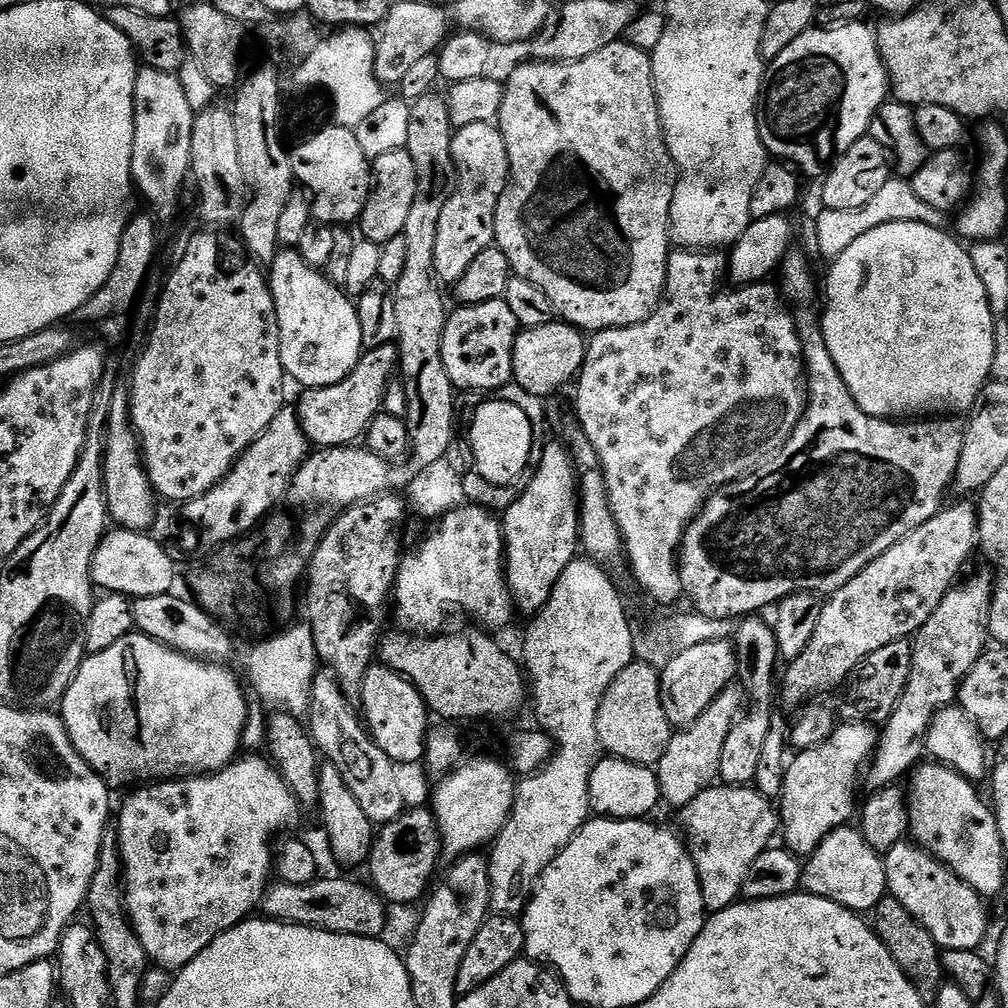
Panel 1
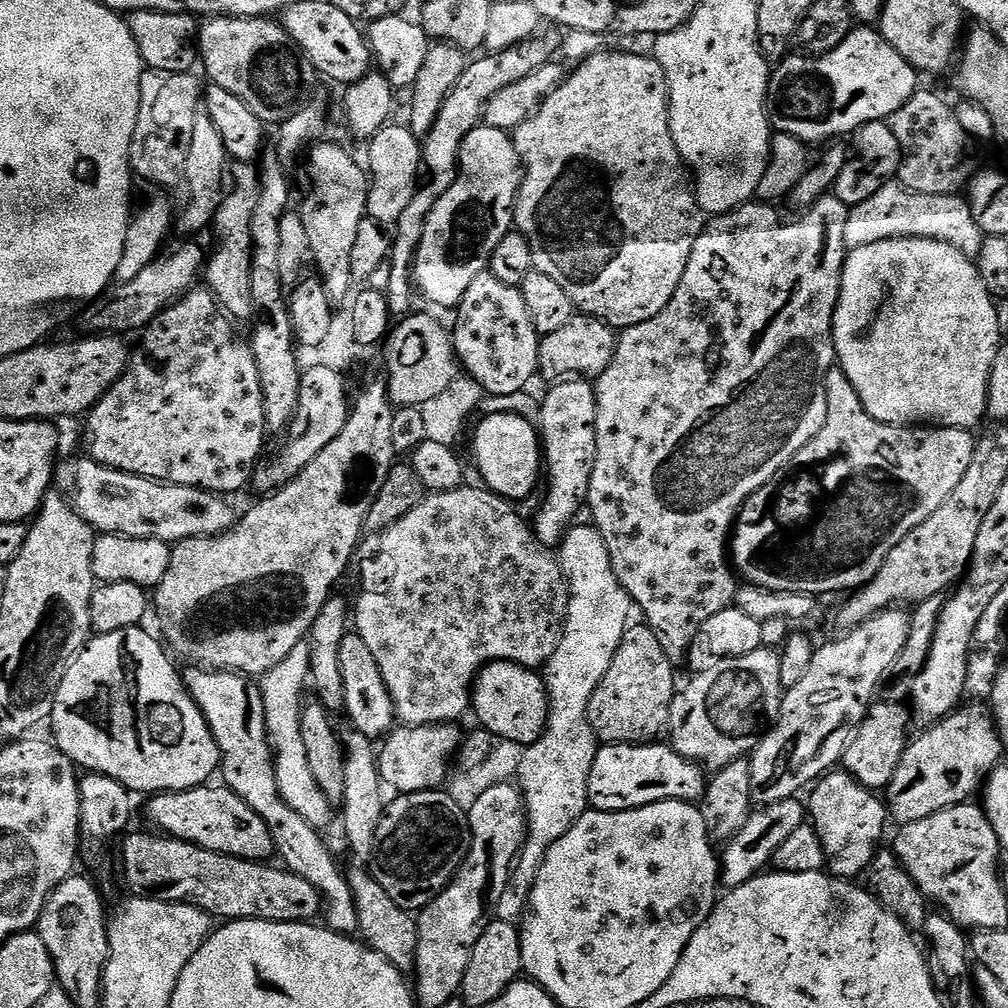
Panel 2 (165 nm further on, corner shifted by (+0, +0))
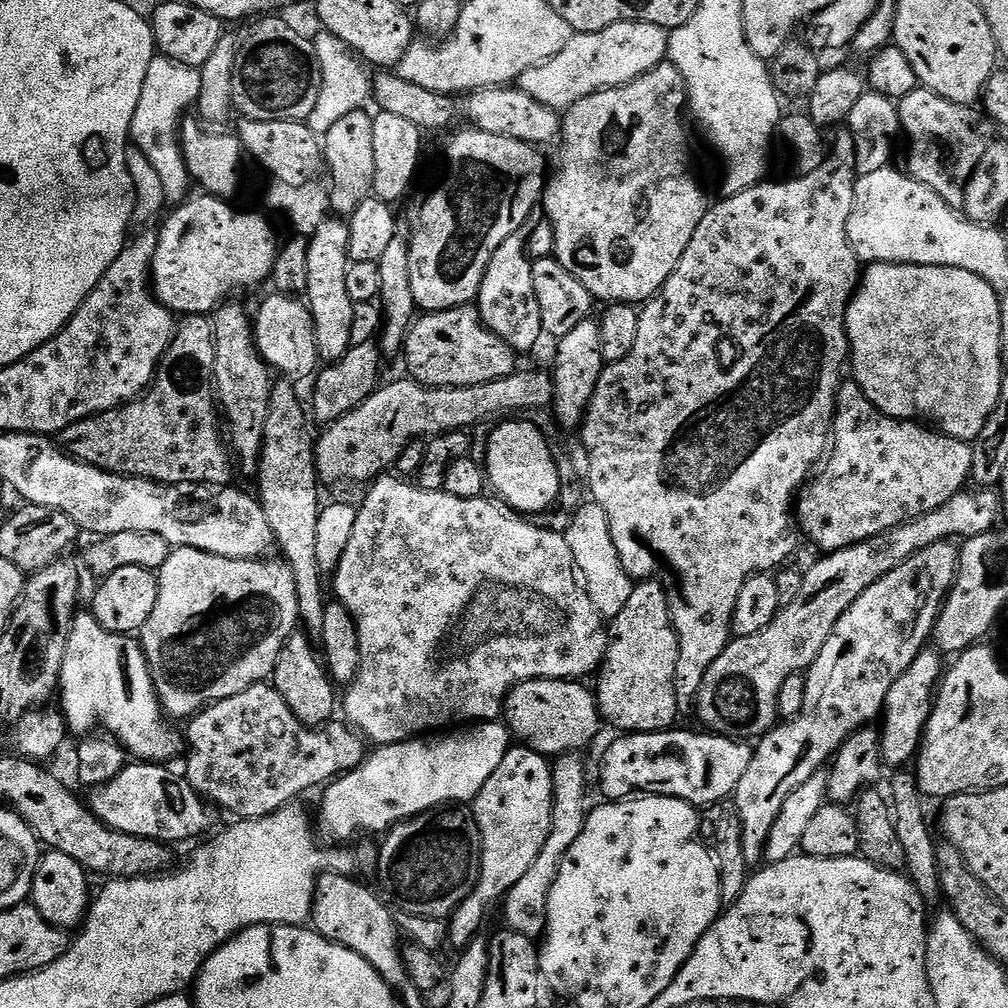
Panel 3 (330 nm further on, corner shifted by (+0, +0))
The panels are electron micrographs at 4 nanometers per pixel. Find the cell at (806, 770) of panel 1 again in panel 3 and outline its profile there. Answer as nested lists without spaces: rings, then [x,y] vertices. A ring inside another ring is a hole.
[[[925,647],[918,658],[890,686],[890,694],[886,694],[882,721],[884,728],[879,729],[880,733],[880,755],[889,769],[900,770],[904,764],[913,759],[920,751],[920,745],[924,739],[924,728],[928,725],[928,719],[932,713],[934,693],[942,679],[942,667],[940,668],[941,653],[935,647]]]

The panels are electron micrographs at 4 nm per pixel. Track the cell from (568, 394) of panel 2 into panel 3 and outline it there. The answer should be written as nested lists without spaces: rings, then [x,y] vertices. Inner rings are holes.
[[[589,318],[581,322],[580,325],[574,326],[570,334],[566,334],[557,346],[554,355],[554,365],[556,369],[551,369],[552,377],[552,402],[551,411],[556,411],[556,420],[564,428],[579,429],[584,423],[584,414],[590,406],[590,398],[598,386],[598,378],[604,373],[606,361],[604,358],[604,349],[600,347],[600,320]]]

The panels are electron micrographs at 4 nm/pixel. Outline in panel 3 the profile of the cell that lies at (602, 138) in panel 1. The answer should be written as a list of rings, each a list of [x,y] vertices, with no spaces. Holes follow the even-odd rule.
[[[665,62],[634,82],[590,94],[563,113],[560,153],[544,186],[542,212],[544,208],[547,223],[554,229],[554,259],[590,290],[593,301],[640,306],[657,296],[666,278],[682,262],[698,222],[706,218],[710,199],[696,173],[696,160],[684,129],[687,102],[682,74],[671,62]]]

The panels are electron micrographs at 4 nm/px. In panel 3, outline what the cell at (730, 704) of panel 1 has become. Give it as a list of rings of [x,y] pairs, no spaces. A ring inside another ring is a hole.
[[[992,486],[973,489],[973,492],[961,490],[950,498],[950,502],[938,506],[938,510],[930,510],[916,520],[908,520],[849,548],[821,555],[817,565],[803,573],[804,581],[798,598],[781,607],[766,630],[729,640],[710,670],[706,670],[706,678],[702,678],[694,705],[695,715],[700,715],[704,723],[701,725],[721,736],[763,736],[777,723],[778,690],[782,690],[782,682],[803,673],[814,663],[822,646],[826,646],[826,638],[830,638],[838,618],[869,586],[930,544],[956,538],[952,536],[967,538],[986,534],[1001,523],[1002,497],[999,491]]]

